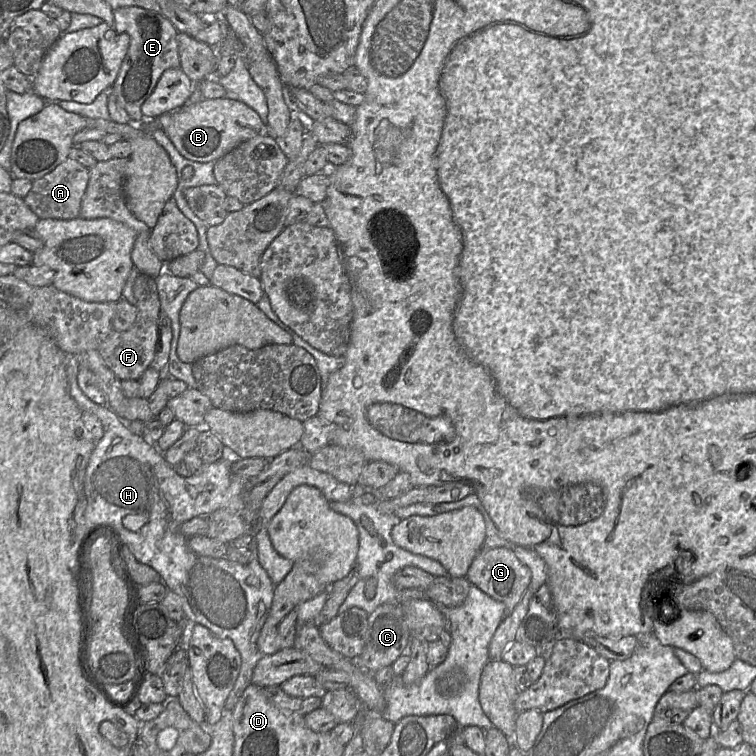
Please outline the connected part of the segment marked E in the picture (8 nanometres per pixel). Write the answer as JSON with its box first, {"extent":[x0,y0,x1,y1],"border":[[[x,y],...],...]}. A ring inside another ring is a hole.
{"extent":[110,6,179,122],"border":[[[137,6],[117,8],[113,11],[113,18],[115,31],[128,34],[130,42],[110,90],[118,104],[128,113],[130,122],[140,122],[143,121],[141,106],[153,92],[162,73],[169,68],[179,67],[178,31],[161,14]]]}

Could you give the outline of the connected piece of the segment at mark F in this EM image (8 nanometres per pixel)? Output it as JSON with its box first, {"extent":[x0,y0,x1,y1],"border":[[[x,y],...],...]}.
{"extent":[97,274,160,381],"border":[[[139,274],[133,286],[136,298],[137,318],[134,325],[122,332],[112,330],[97,349],[106,366],[121,381],[137,380],[152,365],[158,343],[158,319],[160,301],[156,281],[146,274]]]}

